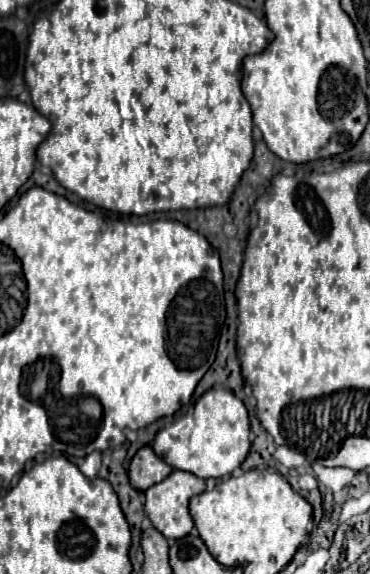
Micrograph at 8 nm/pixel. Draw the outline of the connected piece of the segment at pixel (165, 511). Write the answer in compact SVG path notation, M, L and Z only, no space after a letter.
M173 470L165 480L153 484L145 490L145 514L153 522L153 526L165 536L165 538L183 538L193 528L193 518L189 514L189 500L195 494L205 492L205 480L199 476L193 476L185 470Z

